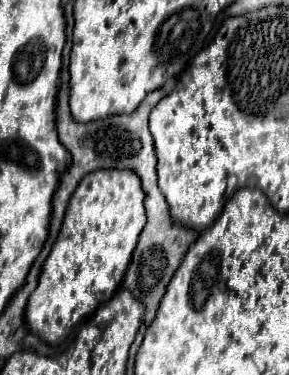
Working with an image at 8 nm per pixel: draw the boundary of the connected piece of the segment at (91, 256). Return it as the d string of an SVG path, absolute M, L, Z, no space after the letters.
M100 169L100 171L88 173L80 181L78 189L74 191L74 195L68 203L58 241L52 247L48 259L44 261L44 267L40 273L40 283L38 283L36 291L28 299L26 321L28 321L30 331L40 335L50 345L56 345L78 323L88 319L100 305L110 301L124 279L126 267L132 259L132 251L138 243L138 235L142 233L144 225L146 225L144 191L140 185L140 177L134 171L130 171L130 169Z

